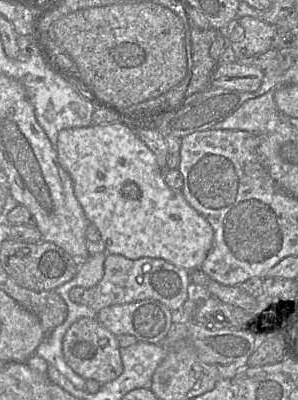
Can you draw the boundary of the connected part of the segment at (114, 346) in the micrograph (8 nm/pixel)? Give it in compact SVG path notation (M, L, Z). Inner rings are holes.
M81 318L66 331L62 342L62 353L66 363L85 380L95 380L100 384L110 382L123 372L116 335L103 327L97 318Z

